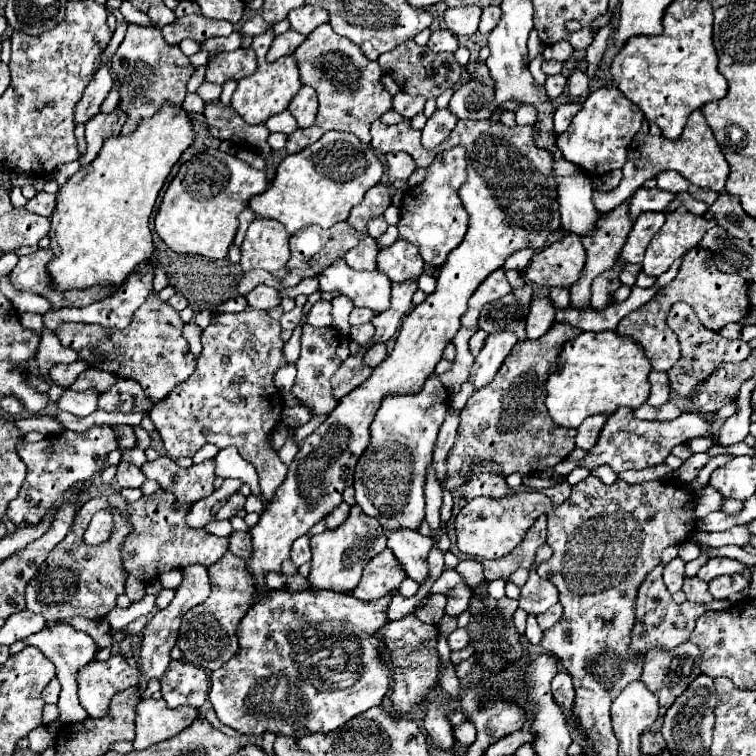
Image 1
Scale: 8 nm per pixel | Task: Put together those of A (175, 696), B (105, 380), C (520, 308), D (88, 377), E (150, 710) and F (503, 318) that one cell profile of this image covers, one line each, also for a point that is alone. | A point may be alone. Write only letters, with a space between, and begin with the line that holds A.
A
B D
C F
E

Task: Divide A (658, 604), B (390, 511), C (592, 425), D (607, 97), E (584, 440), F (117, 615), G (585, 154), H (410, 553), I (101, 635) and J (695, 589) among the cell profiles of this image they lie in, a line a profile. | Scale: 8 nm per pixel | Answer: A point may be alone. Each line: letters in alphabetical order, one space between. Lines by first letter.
A
B
C E
D G
F
H
I
J

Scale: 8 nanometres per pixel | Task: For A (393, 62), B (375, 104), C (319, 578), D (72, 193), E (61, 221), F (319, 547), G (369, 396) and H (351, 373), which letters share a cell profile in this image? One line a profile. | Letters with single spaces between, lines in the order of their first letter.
A
B
C F
D E
G
H

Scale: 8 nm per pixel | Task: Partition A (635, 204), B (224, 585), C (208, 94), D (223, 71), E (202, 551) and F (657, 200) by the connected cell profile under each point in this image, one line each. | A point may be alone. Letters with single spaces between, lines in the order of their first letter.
A F
B
C
D
E

